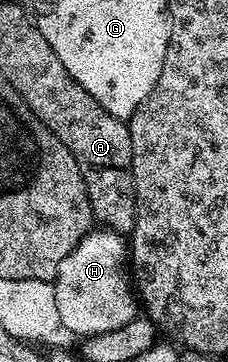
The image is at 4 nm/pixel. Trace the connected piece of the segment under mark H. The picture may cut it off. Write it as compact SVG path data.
M90 229L67 256L67 260L59 264L59 272L52 283L59 320L62 327L73 334L88 336L111 332L138 317L139 302L127 273L127 242L114 230Z

